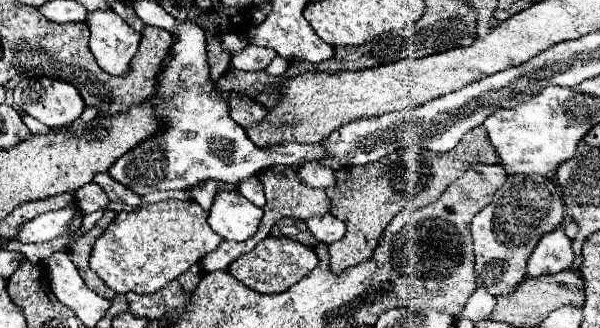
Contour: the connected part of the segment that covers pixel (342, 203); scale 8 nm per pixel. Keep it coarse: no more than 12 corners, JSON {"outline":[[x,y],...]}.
{"outline":[[486,128],[448,152],[404,146],[336,170],[346,234],[332,270],[366,262],[404,206],[428,206],[470,166],[498,162]]}

